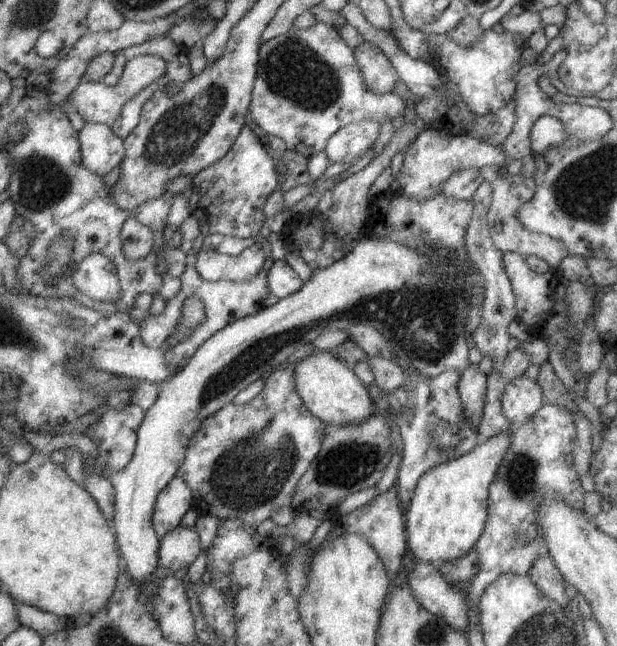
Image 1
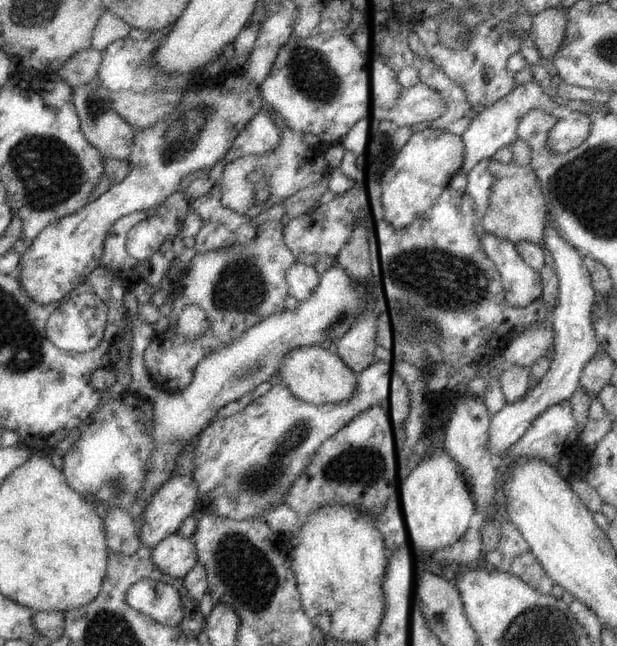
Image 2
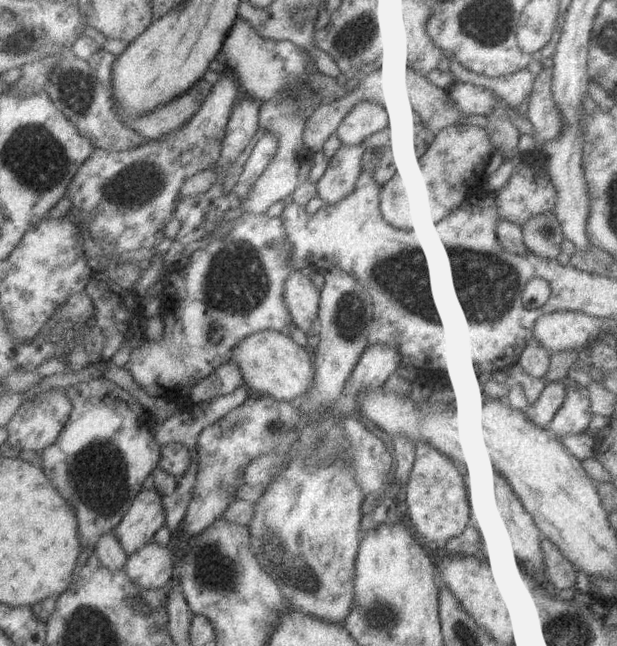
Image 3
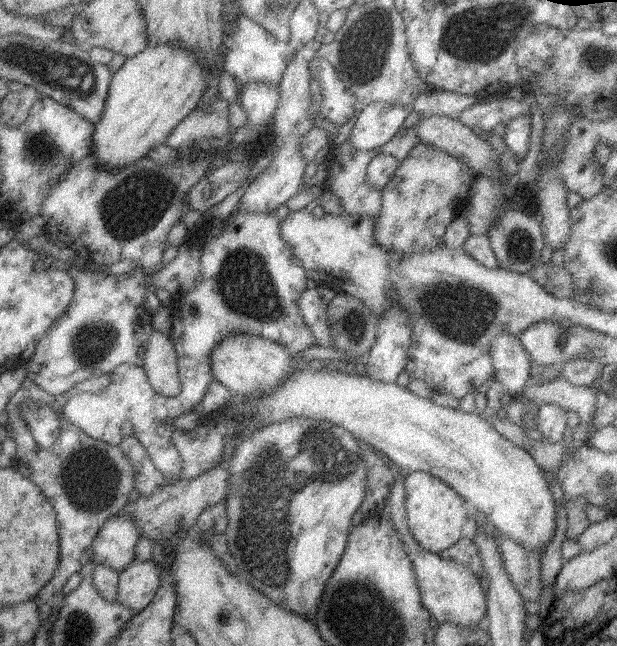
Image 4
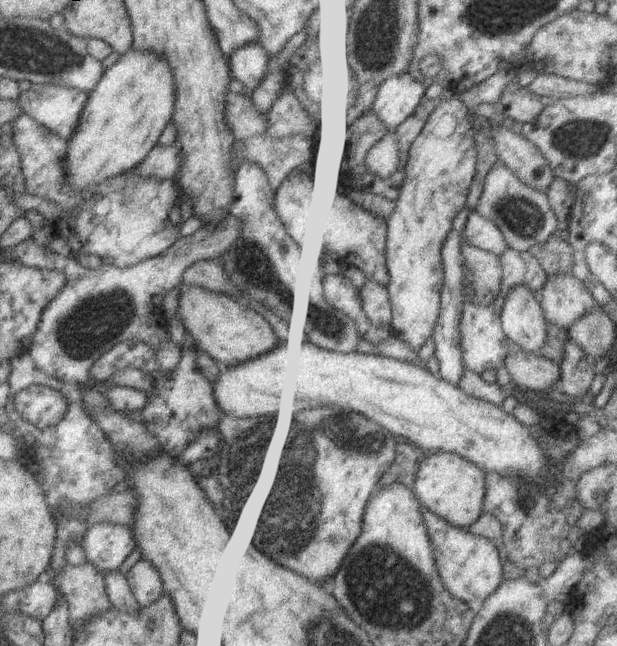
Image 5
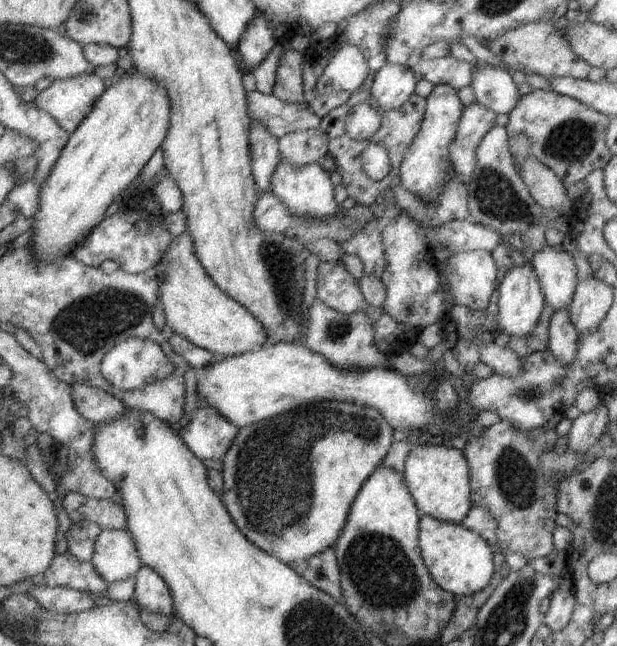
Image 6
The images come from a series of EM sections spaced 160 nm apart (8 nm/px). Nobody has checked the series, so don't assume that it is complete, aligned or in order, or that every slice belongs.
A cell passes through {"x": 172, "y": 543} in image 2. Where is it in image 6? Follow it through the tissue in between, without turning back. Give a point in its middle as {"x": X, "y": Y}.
{"x": 150, "y": 592}

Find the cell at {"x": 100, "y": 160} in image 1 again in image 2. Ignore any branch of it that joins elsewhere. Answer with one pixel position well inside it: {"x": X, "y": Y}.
{"x": 104, "y": 128}

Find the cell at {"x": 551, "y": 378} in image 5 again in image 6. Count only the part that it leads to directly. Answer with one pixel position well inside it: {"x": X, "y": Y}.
{"x": 503, "y": 361}

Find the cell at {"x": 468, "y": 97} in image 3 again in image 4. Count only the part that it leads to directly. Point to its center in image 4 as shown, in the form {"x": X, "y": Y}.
{"x": 485, "y": 116}

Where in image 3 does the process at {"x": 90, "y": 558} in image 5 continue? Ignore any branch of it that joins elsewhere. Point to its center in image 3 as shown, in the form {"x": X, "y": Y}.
{"x": 146, "y": 516}

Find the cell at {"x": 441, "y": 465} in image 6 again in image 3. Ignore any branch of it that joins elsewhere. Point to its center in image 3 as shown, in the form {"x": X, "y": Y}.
{"x": 437, "y": 504}

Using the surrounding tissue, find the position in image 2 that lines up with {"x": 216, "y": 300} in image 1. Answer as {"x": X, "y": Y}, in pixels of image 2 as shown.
{"x": 223, "y": 300}

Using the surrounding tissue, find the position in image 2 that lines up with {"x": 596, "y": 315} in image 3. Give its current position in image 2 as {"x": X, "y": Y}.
{"x": 581, "y": 317}

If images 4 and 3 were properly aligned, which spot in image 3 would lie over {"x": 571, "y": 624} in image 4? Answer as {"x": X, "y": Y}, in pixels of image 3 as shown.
{"x": 604, "y": 599}

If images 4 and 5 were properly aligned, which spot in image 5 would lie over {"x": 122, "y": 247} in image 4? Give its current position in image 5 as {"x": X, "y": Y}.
{"x": 123, "y": 236}

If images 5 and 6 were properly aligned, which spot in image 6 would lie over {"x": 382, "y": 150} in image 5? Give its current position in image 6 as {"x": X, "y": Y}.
{"x": 371, "y": 148}

